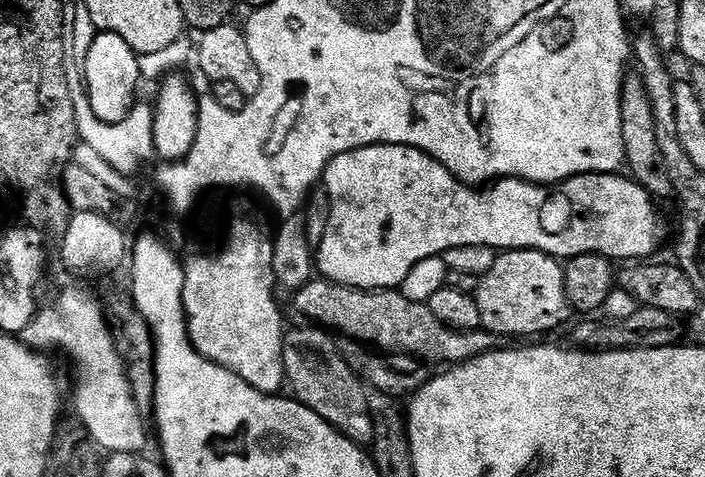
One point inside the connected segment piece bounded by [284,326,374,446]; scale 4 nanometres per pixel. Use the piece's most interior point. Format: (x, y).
(328, 384)

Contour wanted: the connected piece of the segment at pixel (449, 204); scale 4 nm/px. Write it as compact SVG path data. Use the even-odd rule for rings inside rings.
M371 144L365 148L356 148L352 152L343 152L338 158L328 163L324 171L323 187L327 188L330 200L329 225L326 226L325 237L322 238L320 247L315 249L314 264L319 275L325 280L333 280L335 284L350 286L351 288L366 288L369 290L396 290L401 282L414 270L418 262L422 262L431 256L443 256L444 253L454 250L458 246L486 246L497 250L515 250L518 248L533 248L544 252L548 256L557 258L571 258L582 254L594 254L595 256L607 256L613 262L644 262L648 256L660 244L664 236L664 228L660 225L660 216L656 213L657 201L635 179L623 180L623 175L609 174L607 172L591 172L585 176L571 176L569 180L563 180L560 184L545 186L532 184L528 180L514 180L505 178L495 181L491 186L483 190L464 184L446 166L442 166L430 154L426 154L417 148L411 148L405 144Z

